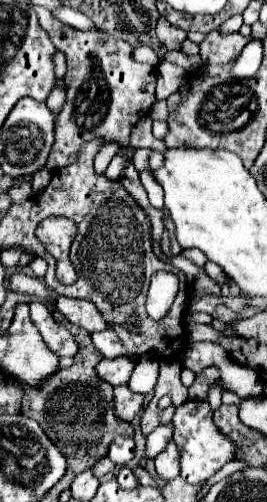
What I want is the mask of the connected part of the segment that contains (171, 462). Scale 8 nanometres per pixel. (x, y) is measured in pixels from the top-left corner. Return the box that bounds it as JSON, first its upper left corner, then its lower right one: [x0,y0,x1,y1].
[154,441,180,481]

